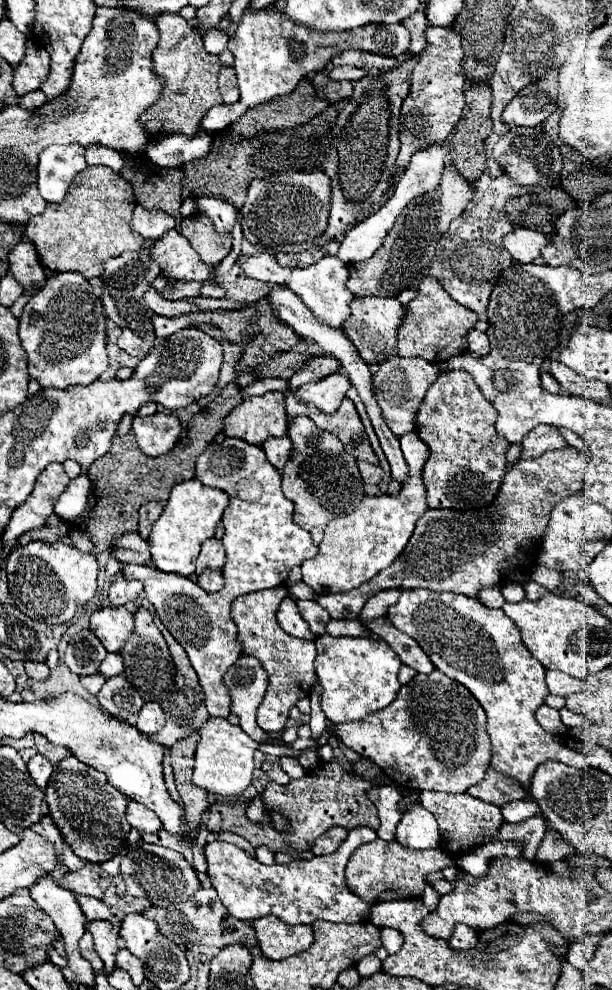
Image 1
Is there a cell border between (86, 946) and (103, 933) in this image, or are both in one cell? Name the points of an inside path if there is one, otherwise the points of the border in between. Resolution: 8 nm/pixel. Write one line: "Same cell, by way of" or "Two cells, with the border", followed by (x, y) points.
Two cells, with the border (87, 929), (92, 933), (93, 943), (96, 952), (100, 955), (100, 958), (102, 959), (103, 973)

